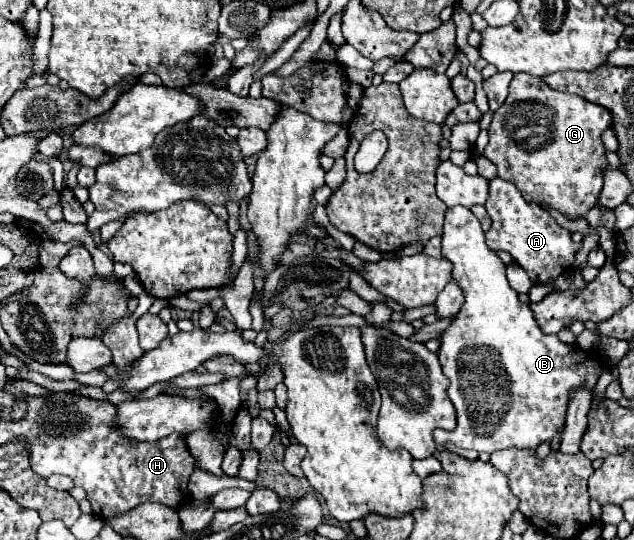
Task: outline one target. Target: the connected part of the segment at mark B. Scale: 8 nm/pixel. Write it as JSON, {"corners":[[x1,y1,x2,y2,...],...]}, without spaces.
{"corners":[[447,208,443,226,443,256,453,262,453,278,465,290,465,304,451,328,443,332,441,348,437,352,443,374,447,374,451,382,447,392,457,410,457,428,451,432,435,430,435,442,441,448,445,444,453,444,489,454,503,448,537,450,539,444,551,442,555,436,563,434,569,394,581,388,593,390,603,374,605,358,599,354,599,350,583,350,575,344,561,342,557,336,541,332,529,304,523,304,517,298,517,292,509,286,505,264,493,250,487,248,483,228,469,208]]}

